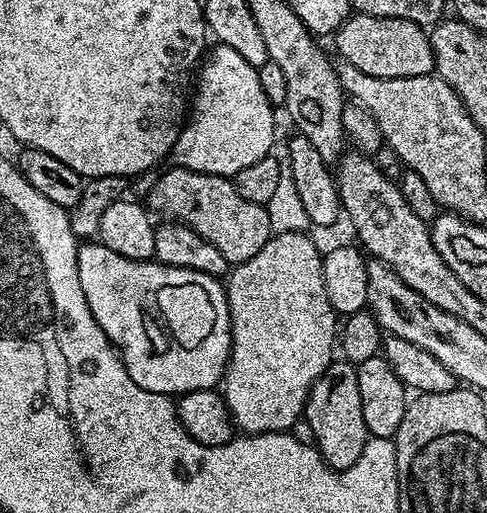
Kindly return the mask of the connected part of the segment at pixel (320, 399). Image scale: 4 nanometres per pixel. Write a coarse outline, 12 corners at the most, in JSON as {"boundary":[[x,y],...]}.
{"boundary":[[332,361],[303,418],[327,465],[357,464],[369,435],[356,367]]}

